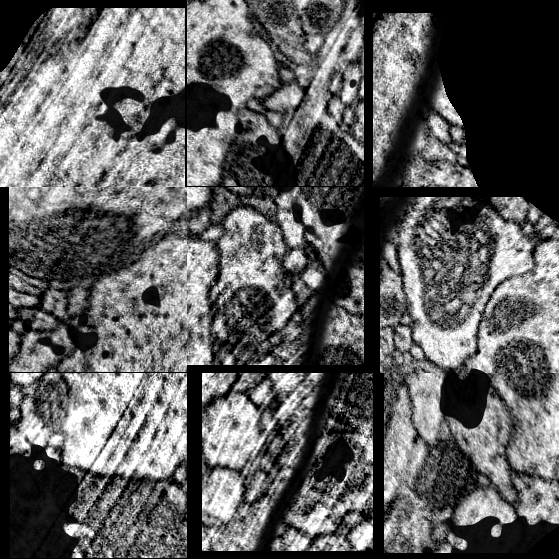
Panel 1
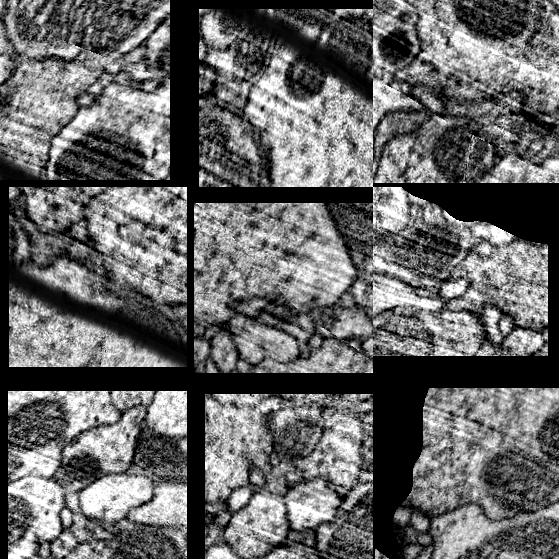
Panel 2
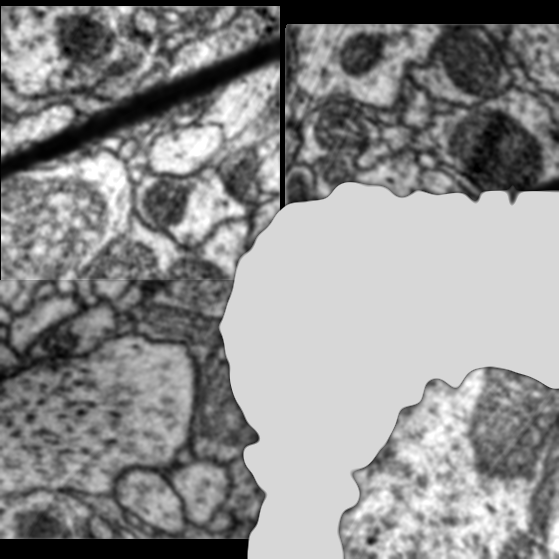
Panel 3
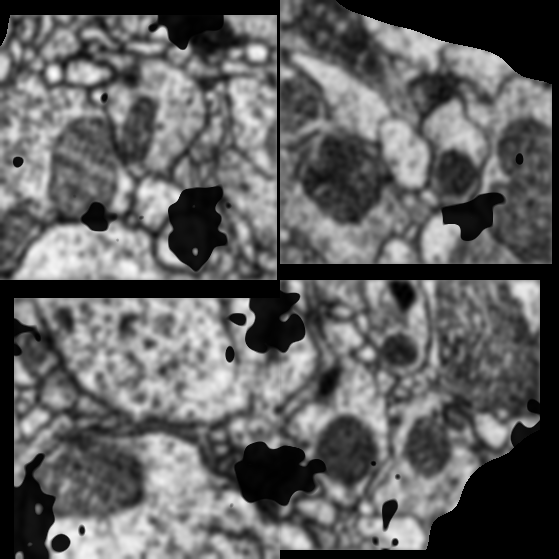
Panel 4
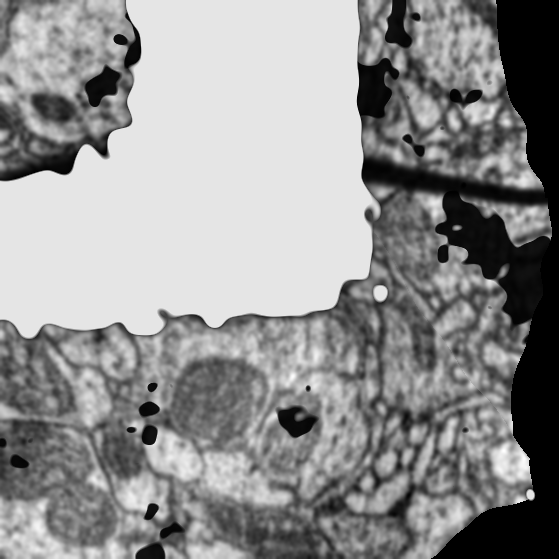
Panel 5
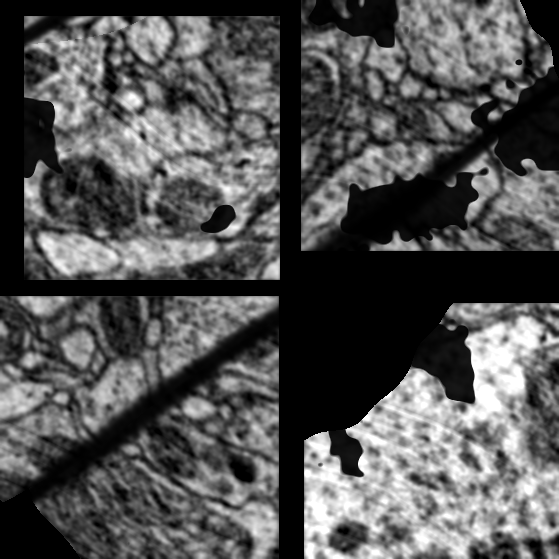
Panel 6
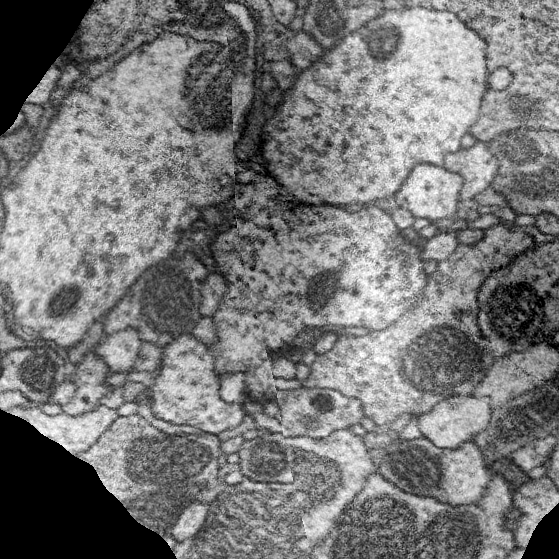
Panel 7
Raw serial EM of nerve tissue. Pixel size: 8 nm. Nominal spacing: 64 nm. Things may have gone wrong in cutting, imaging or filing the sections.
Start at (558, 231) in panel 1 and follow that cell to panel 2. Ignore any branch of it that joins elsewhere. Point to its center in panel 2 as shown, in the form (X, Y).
(422, 522)

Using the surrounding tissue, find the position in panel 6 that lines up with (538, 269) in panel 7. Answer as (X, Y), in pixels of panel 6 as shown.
(233, 174)

